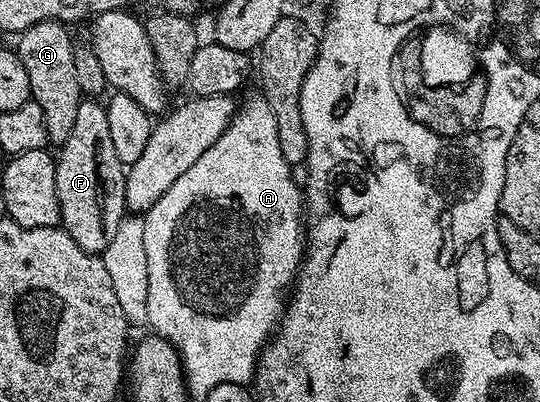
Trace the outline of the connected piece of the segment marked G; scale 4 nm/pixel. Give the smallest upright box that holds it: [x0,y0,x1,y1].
[16,20,84,146]

